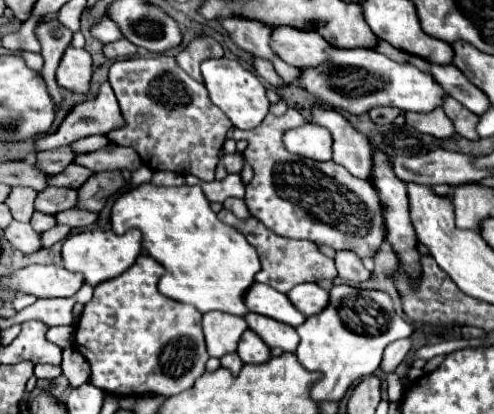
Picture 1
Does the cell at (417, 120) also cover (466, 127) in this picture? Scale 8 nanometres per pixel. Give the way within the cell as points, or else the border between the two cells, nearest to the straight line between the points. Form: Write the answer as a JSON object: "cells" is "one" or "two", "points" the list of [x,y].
{"cells":"two","points":[[443,107],[443,110],[445,111],[447,118],[451,120],[456,133]]}

